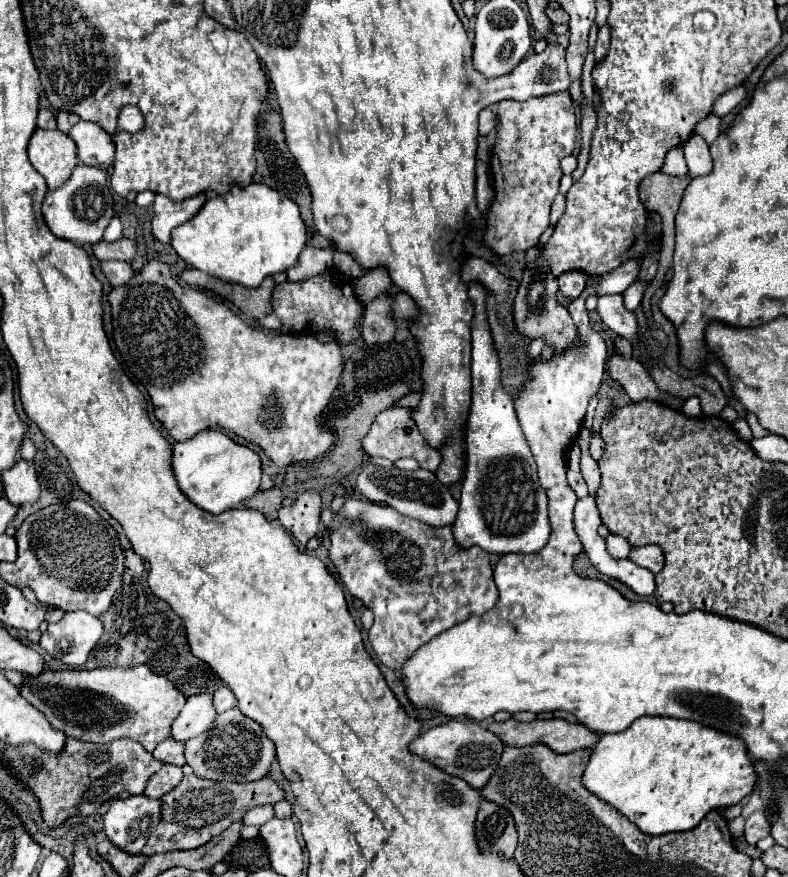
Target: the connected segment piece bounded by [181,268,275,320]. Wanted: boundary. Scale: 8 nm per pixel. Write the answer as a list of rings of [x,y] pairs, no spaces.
[[[187,268],[185,272],[181,272],[181,282],[189,284],[189,286],[207,288],[207,290],[231,300],[247,318],[259,320],[273,312],[273,304],[271,304],[271,294],[275,288],[273,278],[265,278],[259,288],[245,288],[239,284],[209,276],[197,268]]]

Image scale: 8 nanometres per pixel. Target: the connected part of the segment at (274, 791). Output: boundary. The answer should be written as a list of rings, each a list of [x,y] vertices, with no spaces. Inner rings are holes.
[[[195,774],[183,776],[183,780],[163,796],[161,800],[161,822],[157,824],[155,832],[151,832],[147,844],[143,846],[143,856],[173,852],[173,850],[195,850],[207,844],[211,838],[219,836],[225,828],[233,822],[241,820],[243,812],[261,804],[275,804],[283,800],[285,792],[281,786],[269,778],[259,782],[245,782],[245,784],[227,784],[227,782],[213,782],[197,778]]]

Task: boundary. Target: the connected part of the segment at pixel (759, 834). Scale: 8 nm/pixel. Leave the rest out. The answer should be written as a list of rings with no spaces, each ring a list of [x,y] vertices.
[[[763,810],[753,812],[745,820],[745,840],[749,844],[757,844],[761,838],[769,836],[769,830],[771,830],[771,824],[769,824],[769,818],[767,818],[767,814]]]

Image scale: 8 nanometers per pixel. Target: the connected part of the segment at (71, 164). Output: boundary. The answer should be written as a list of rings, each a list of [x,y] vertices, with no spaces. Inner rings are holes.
[[[37,128],[29,140],[29,160],[47,180],[47,188],[59,188],[79,164],[73,140],[59,130]]]

